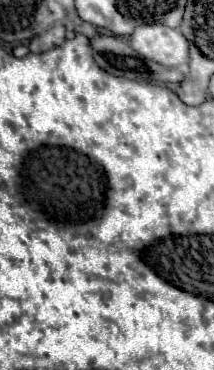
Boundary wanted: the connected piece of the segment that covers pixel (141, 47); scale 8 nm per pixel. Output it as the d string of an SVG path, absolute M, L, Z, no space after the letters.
M140 25L130 37L130 45L150 61L168 67L182 67L190 61L188 39L166 25Z

